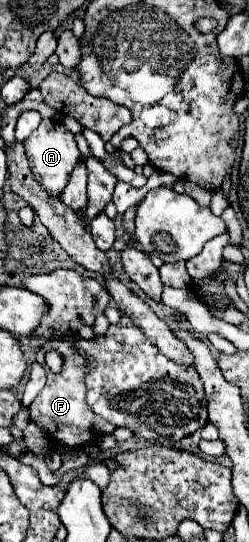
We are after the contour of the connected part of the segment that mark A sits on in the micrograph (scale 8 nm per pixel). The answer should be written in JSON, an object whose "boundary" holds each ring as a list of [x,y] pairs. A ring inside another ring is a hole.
{"boundary":[[[43,119],[41,125],[33,131],[33,135],[23,143],[27,151],[27,159],[31,165],[31,171],[35,173],[37,181],[53,195],[61,195],[65,185],[69,183],[69,175],[75,167],[75,163],[81,159],[81,151],[75,145],[75,135],[67,131],[67,127],[53,119]]]}

